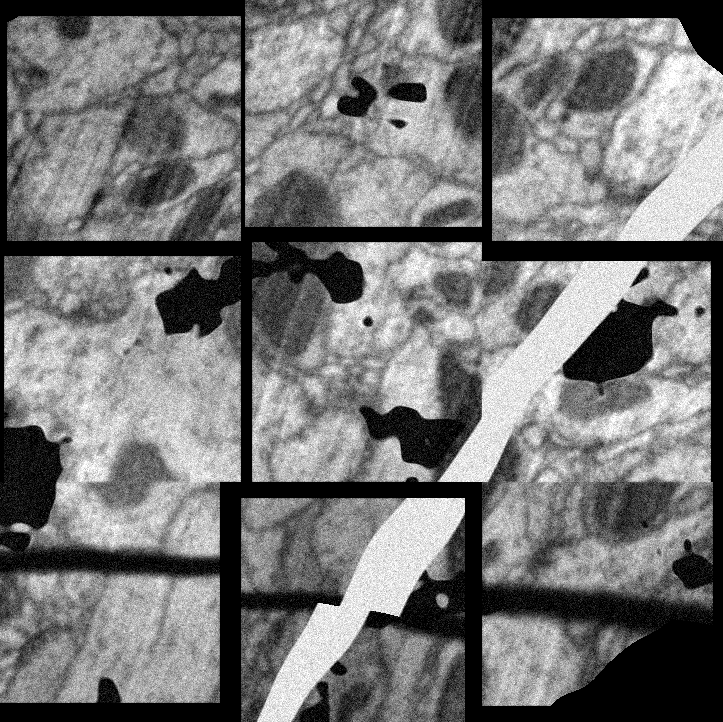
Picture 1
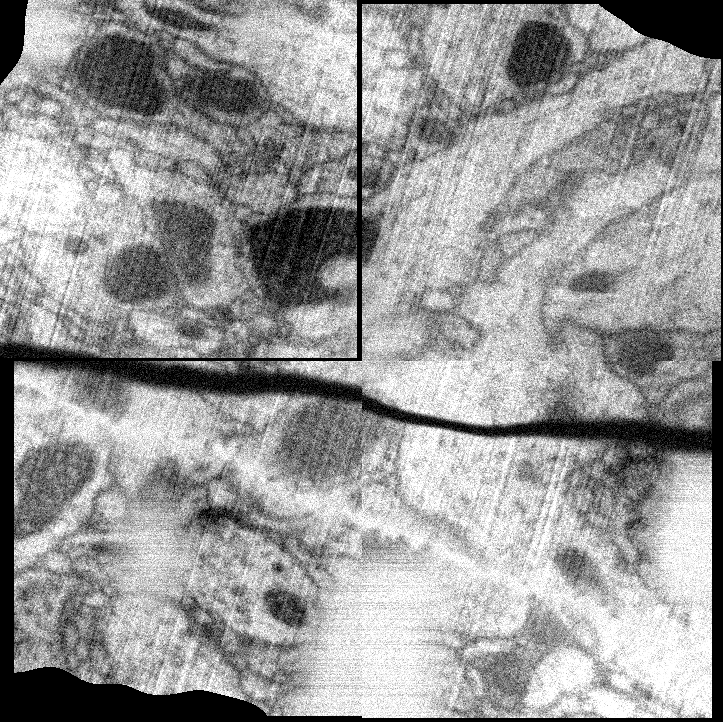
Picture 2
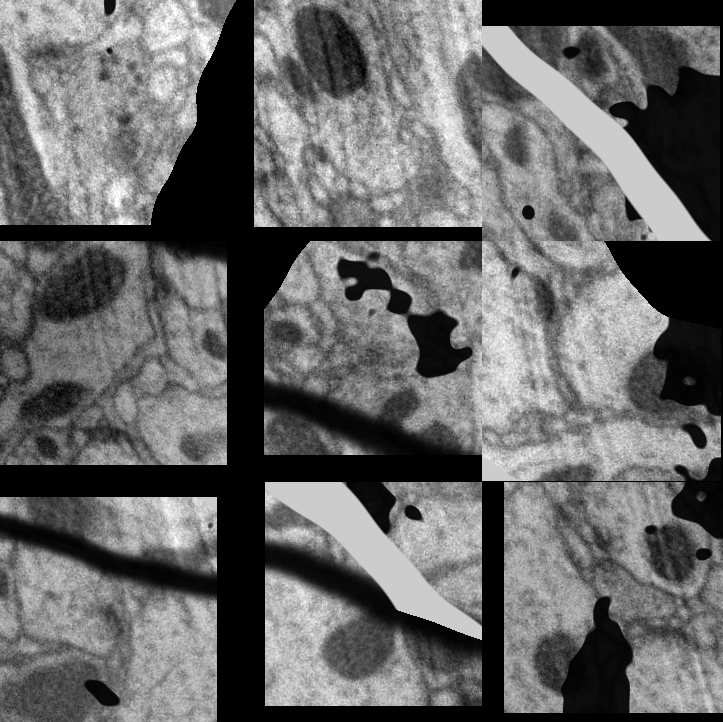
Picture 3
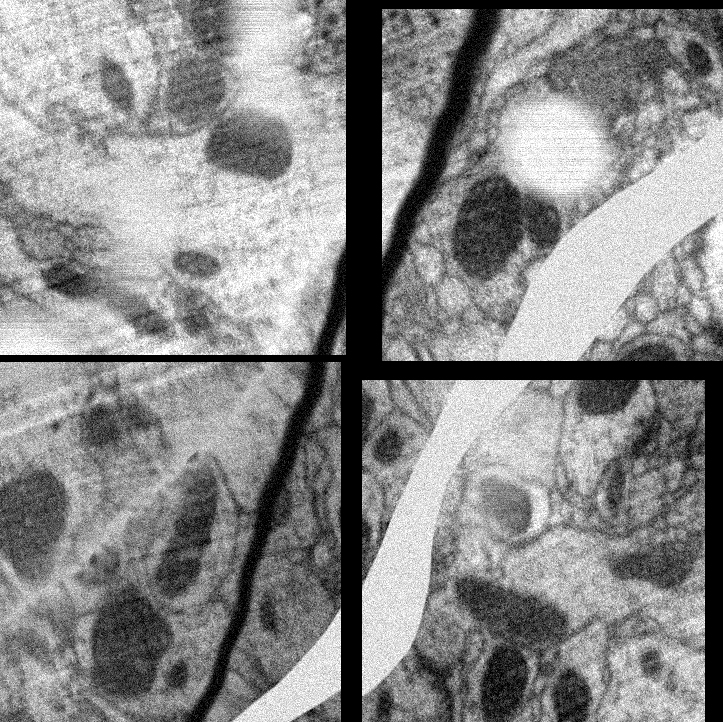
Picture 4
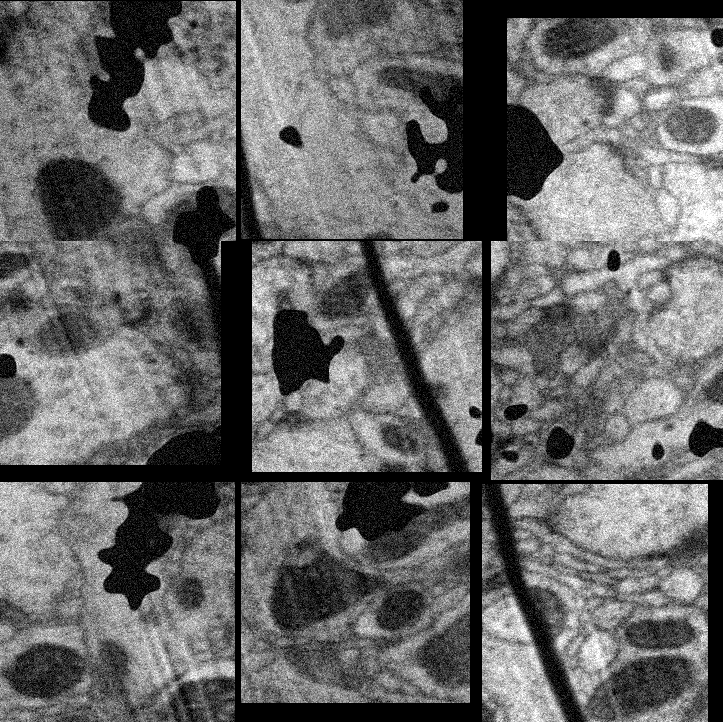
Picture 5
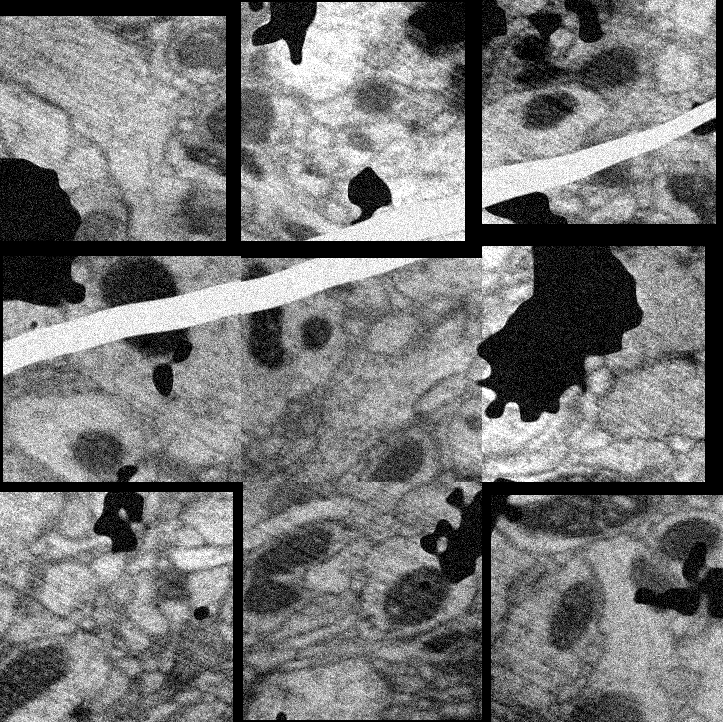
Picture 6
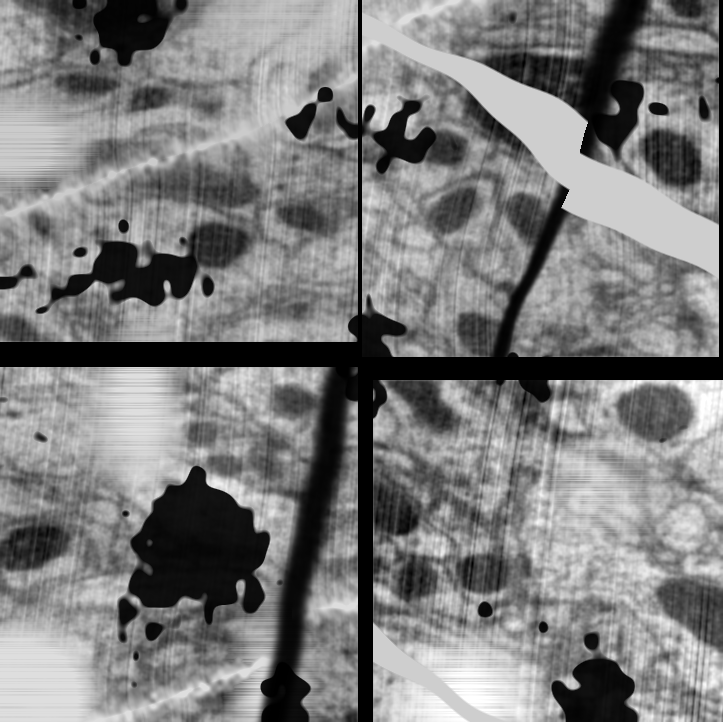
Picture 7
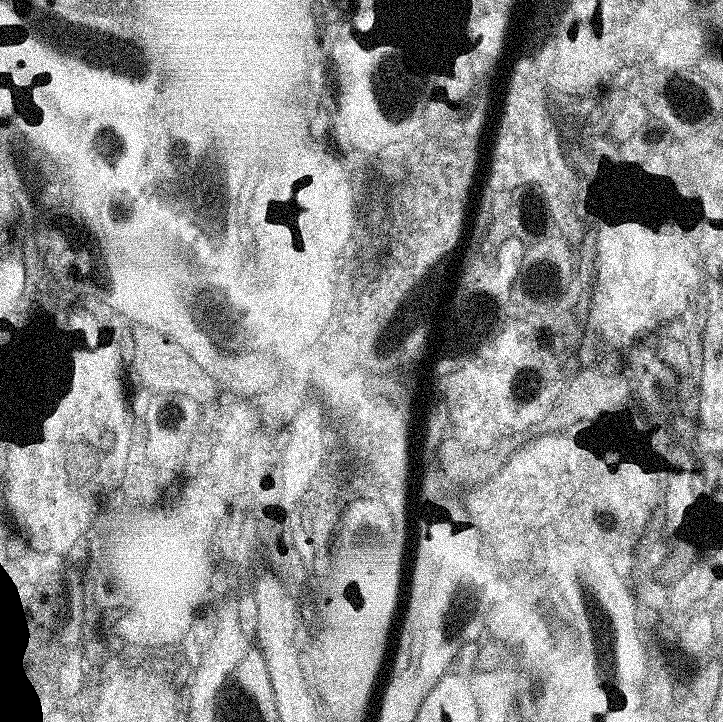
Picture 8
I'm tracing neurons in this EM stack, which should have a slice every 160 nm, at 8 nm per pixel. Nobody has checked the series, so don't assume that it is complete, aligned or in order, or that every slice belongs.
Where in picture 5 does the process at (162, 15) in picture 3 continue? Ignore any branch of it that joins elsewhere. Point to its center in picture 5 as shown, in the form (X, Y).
(200, 162)

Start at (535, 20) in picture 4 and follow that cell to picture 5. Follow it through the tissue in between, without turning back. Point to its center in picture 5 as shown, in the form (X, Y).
(651, 399)

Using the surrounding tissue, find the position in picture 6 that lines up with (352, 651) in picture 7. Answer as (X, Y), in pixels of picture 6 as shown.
(363, 352)

